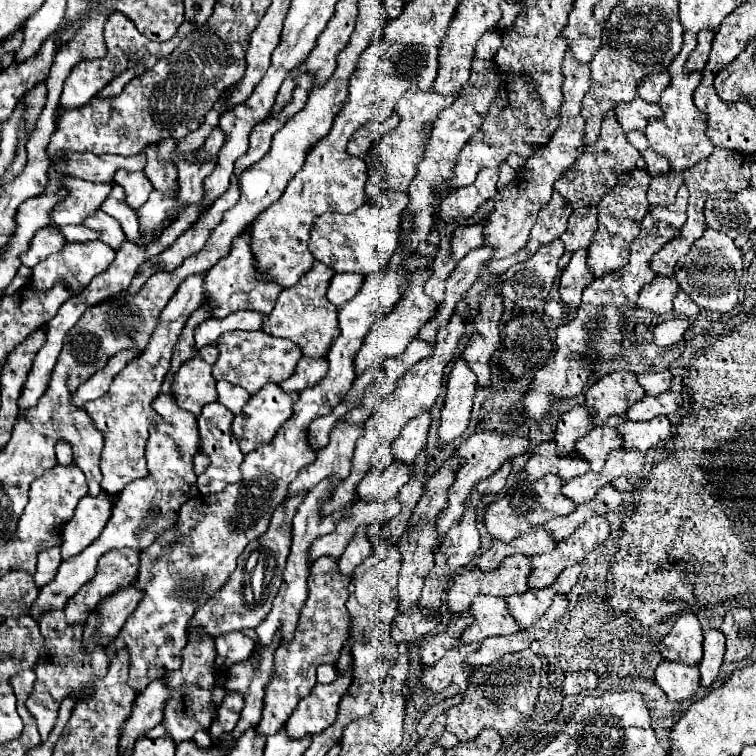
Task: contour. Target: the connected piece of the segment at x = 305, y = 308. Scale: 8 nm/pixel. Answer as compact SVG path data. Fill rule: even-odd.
M314 260L312 270L308 270L308 274L304 274L304 278L296 282L296 286L290 286L278 296L272 314L264 318L262 330L268 332L270 336L292 340L302 350L302 356L316 360L320 360L320 356L326 358L328 350L332 348L332 342L336 340L336 334L340 334L338 308L332 306L332 302L326 298L326 290L334 274L336 272L330 266Z

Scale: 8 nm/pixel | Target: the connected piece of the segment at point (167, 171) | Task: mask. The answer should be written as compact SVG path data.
M146 146L146 176L152 182L152 186L156 190L160 190L166 196L172 196L172 190L176 190L176 166L168 166L168 162L160 162L160 158L156 158L156 150L152 150L152 146Z

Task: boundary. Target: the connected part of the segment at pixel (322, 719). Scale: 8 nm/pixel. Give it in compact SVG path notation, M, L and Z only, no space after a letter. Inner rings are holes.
M338 674L338 680L332 684L316 684L312 692L300 700L298 708L286 722L286 734L292 740L306 736L316 736L326 730L338 714L338 702L348 690L352 674Z

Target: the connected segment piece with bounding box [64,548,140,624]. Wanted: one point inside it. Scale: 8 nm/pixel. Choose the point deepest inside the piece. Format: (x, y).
(118, 568)

